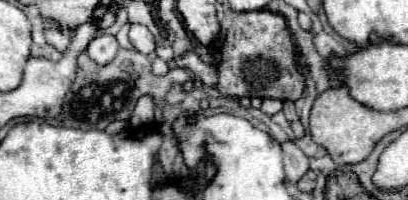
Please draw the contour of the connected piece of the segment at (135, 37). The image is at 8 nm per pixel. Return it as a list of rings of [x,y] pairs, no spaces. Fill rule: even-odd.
[[[132,25],[130,27],[130,41],[132,45],[140,51],[140,53],[152,53],[156,49],[156,43],[154,43],[154,35],[148,27],[144,25]]]

